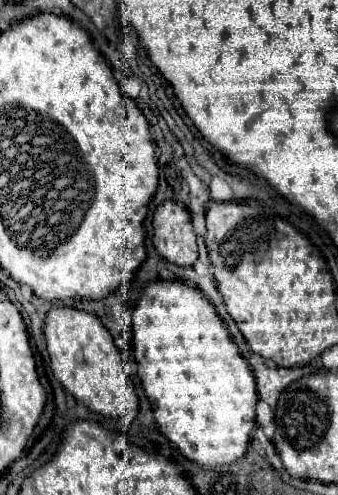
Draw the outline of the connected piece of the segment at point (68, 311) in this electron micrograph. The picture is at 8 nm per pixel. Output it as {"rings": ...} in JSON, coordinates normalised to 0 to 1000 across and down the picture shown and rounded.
{"rings":[[[157,618],[127,659],[148,741],[172,772],[216,800],[222,818],[246,814],[263,828],[355,846],[382,859],[405,838],[405,798],[382,764],[355,707],[299,646],[251,626]]]}

